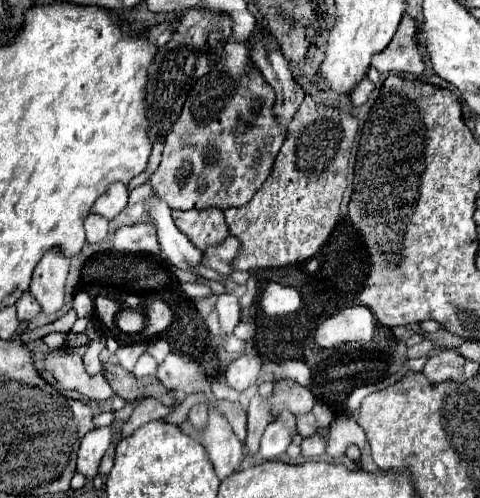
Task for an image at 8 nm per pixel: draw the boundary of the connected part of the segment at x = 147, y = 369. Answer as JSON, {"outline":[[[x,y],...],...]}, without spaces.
{"outline":[[[144,352],[140,358],[138,358],[138,362],[136,362],[136,366],[134,366],[134,376],[136,378],[144,378],[144,376],[150,376],[150,374],[156,374],[156,360],[148,354],[148,352]]]}

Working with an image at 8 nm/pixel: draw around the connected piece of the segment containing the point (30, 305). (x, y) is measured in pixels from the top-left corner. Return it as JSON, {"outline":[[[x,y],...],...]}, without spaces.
{"outline":[[[26,292],[24,298],[20,298],[20,302],[16,302],[16,310],[18,310],[18,320],[20,322],[30,322],[40,312],[40,304],[36,304],[32,294]]]}

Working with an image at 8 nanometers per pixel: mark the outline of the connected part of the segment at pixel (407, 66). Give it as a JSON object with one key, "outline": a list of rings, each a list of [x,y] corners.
{"outline":[[[404,14],[392,42],[388,48],[372,58],[372,66],[380,74],[390,74],[390,72],[410,72],[414,76],[420,76],[426,70],[424,54],[420,54],[416,46],[416,20],[408,14]]]}

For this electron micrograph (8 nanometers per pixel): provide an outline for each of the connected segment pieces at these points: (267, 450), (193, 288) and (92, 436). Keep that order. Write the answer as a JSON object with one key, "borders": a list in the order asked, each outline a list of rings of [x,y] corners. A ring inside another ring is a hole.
{"borders":[[[[284,412],[280,414],[280,418],[276,422],[272,422],[260,442],[260,458],[264,460],[272,460],[280,454],[286,452],[288,444],[292,442],[292,438],[298,434],[296,430],[296,416],[292,412]]],[[[182,284],[182,290],[184,290],[190,298],[200,298],[200,296],[212,294],[212,290],[210,290],[208,286],[200,286],[200,284]]],[[[108,426],[96,428],[84,436],[78,450],[78,472],[84,474],[88,480],[94,480],[98,476],[100,460],[110,446],[110,438],[112,438],[112,432]]]]}

